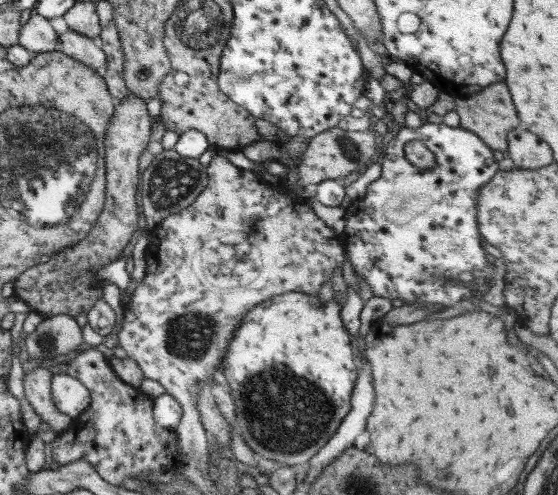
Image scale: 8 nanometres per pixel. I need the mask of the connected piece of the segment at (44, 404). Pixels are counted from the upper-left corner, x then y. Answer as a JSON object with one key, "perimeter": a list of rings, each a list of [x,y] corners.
{"perimeter":[[[39,365],[23,375],[23,395],[40,420],[49,425],[55,433],[65,432],[71,418],[65,416],[54,406],[50,395],[50,378],[46,365]]]}

